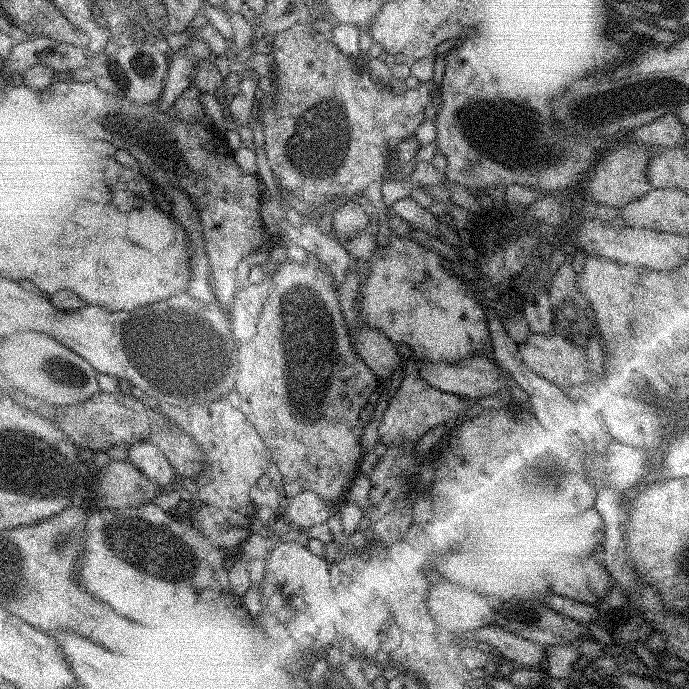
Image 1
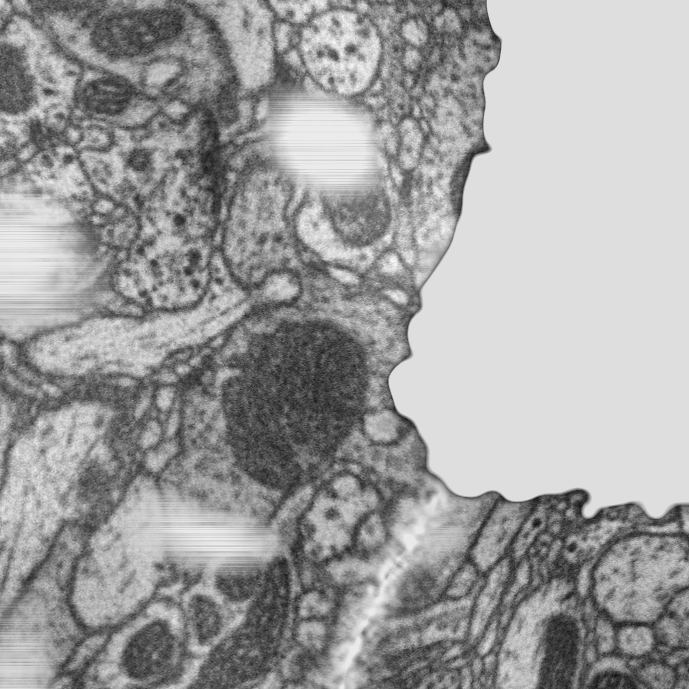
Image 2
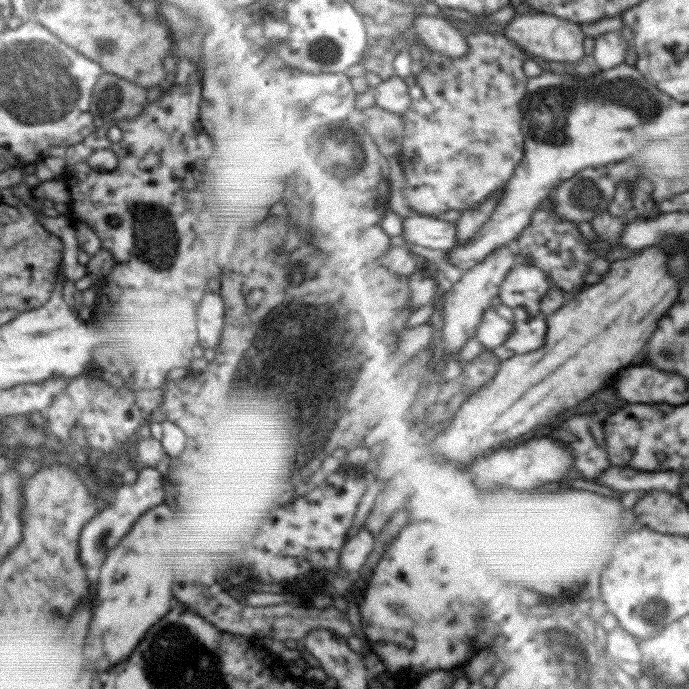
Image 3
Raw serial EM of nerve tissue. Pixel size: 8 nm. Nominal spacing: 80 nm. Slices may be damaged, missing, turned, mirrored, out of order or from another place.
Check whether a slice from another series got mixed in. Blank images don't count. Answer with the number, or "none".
1

